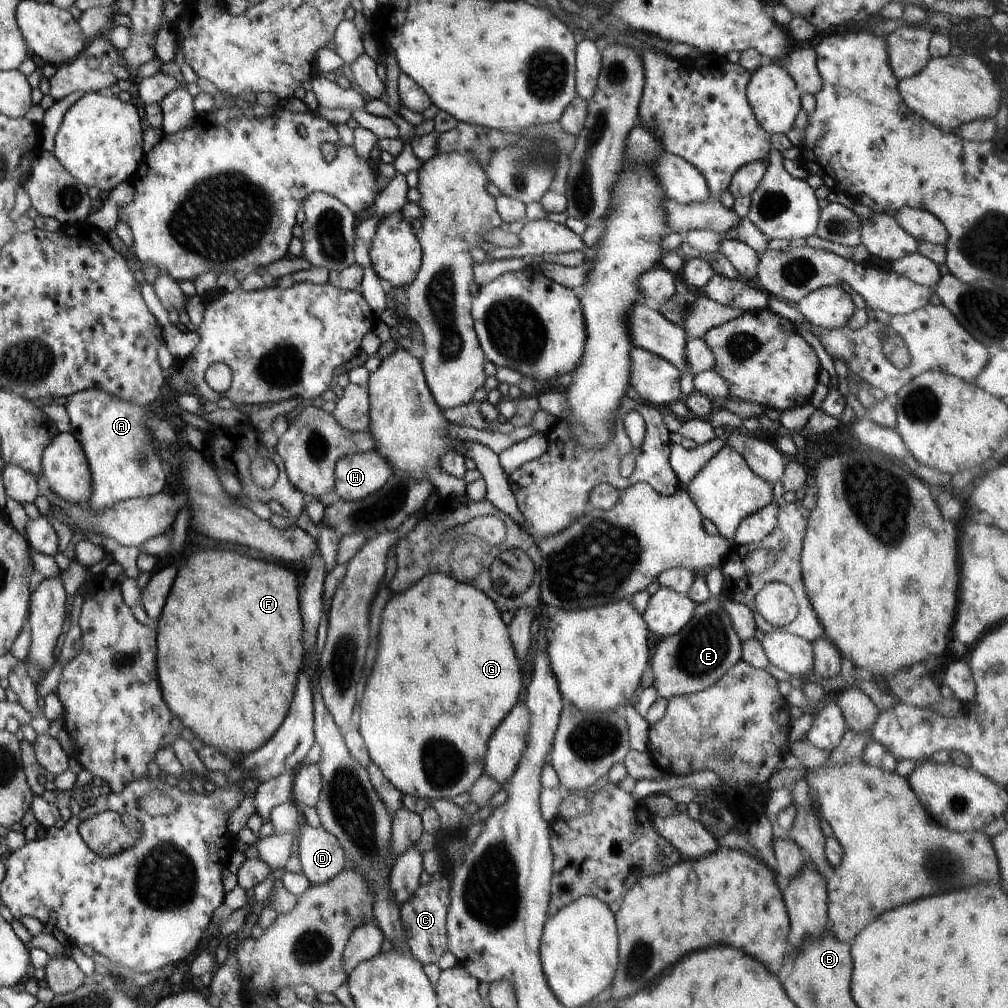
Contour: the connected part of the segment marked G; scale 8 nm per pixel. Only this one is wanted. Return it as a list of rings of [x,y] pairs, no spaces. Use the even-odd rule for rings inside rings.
[[[430,573],[420,577],[420,582],[402,594],[392,593],[380,620],[380,644],[378,656],[368,676],[366,690],[360,700],[360,724],[357,726],[360,736],[364,739],[371,762],[380,767],[392,786],[402,794],[410,796],[450,800],[458,794],[470,792],[473,783],[485,772],[484,757],[490,737],[495,733],[496,727],[506,718],[506,714],[514,708],[518,698],[522,700],[522,674],[520,664],[514,654],[514,648],[508,638],[508,628],[500,618],[501,612],[496,608],[484,592],[471,584],[457,581],[450,574]]]

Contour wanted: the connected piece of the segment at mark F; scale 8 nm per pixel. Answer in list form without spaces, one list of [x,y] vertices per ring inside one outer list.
[[[206,550],[206,552],[194,552],[188,556],[186,566],[180,570],[180,576],[176,574],[172,592],[166,598],[166,606],[162,610],[162,616],[158,620],[158,658],[157,675],[160,683],[162,698],[168,705],[170,712],[178,716],[183,728],[192,730],[196,744],[204,744],[214,747],[221,753],[238,752],[238,754],[249,755],[251,752],[262,748],[273,736],[290,708],[290,702],[294,698],[294,688],[298,680],[298,672],[303,668],[302,664],[302,630],[303,618],[300,616],[300,580],[299,572],[286,569],[277,563],[266,564],[260,560],[252,560],[246,556],[240,556],[236,552],[228,550]]]

